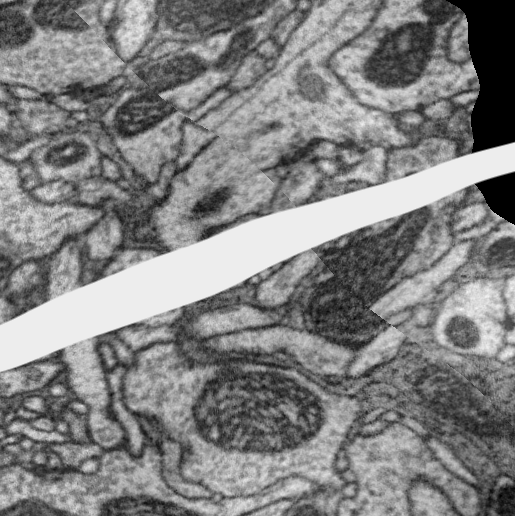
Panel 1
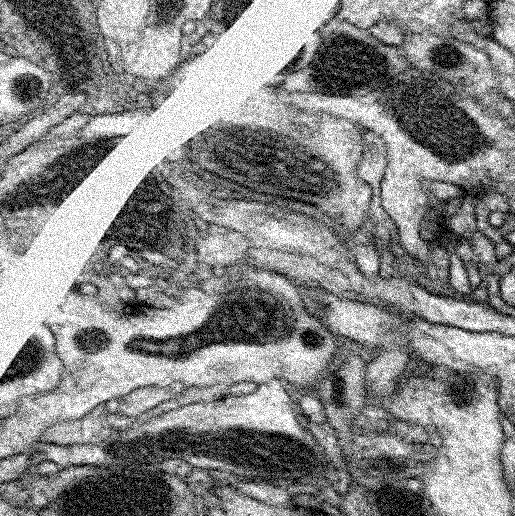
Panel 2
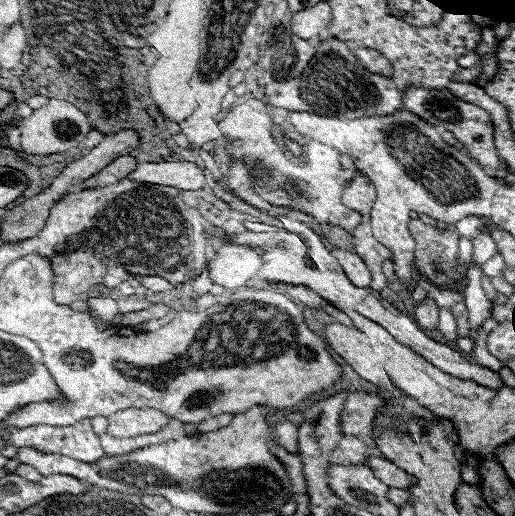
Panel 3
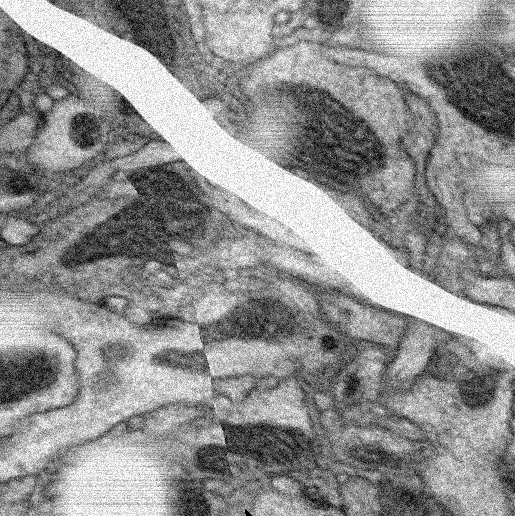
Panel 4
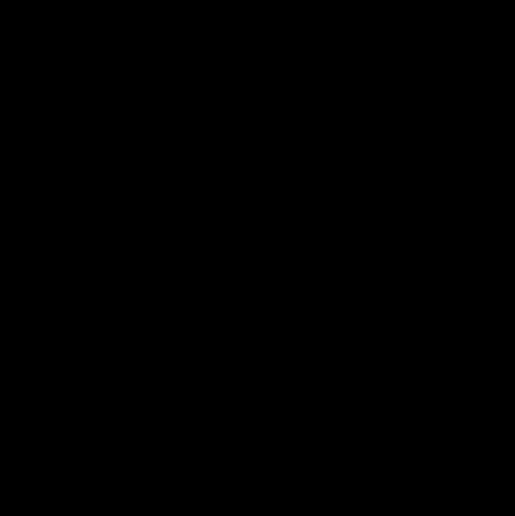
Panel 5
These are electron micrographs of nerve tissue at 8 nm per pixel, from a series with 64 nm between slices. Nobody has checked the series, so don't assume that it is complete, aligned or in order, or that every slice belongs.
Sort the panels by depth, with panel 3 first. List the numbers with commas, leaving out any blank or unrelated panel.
3, 2, 4, 1

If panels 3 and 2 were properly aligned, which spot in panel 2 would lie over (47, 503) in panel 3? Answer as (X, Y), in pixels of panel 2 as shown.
(69, 498)

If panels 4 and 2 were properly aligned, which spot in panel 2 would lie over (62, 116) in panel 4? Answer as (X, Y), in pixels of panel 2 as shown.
(1, 77)

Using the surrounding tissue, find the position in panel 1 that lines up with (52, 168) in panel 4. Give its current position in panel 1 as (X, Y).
(471, 285)

